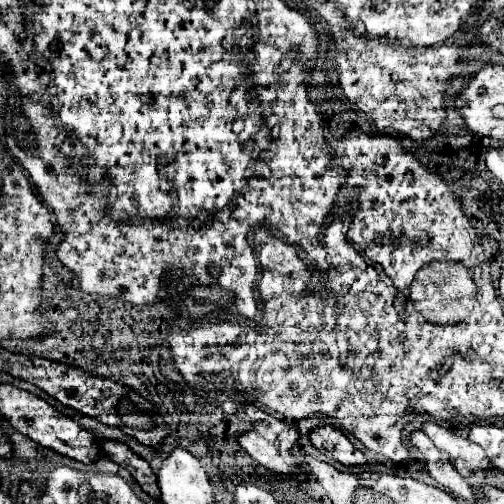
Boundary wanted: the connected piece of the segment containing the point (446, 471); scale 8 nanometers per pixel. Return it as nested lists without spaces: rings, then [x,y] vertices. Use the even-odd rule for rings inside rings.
[[[414,430],[410,434],[410,444],[422,452],[426,456],[426,462],[424,462],[424,468],[426,472],[448,492],[452,492],[454,496],[466,500],[466,502],[474,502],[476,496],[472,492],[472,488],[468,486],[466,478],[462,478],[454,466],[450,464],[450,456],[444,454],[444,452],[438,452],[434,444],[430,444],[430,438],[428,436],[422,436],[422,432]]]

